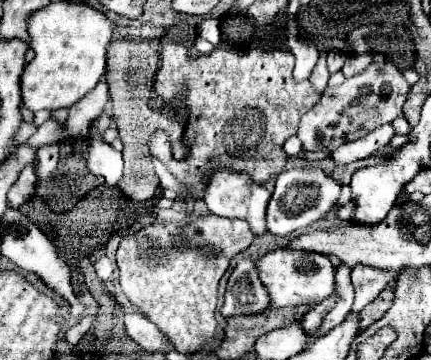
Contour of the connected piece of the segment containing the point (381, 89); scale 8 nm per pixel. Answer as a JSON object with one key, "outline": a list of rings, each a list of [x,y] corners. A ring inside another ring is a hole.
{"outline":[[[374,61],[368,69],[346,79],[342,85],[332,89],[328,87],[320,101],[300,119],[298,139],[302,141],[302,149],[332,153],[340,145],[362,139],[384,123],[392,123],[402,115],[402,105],[406,103],[410,87],[412,85],[402,77],[392,61]]]}

